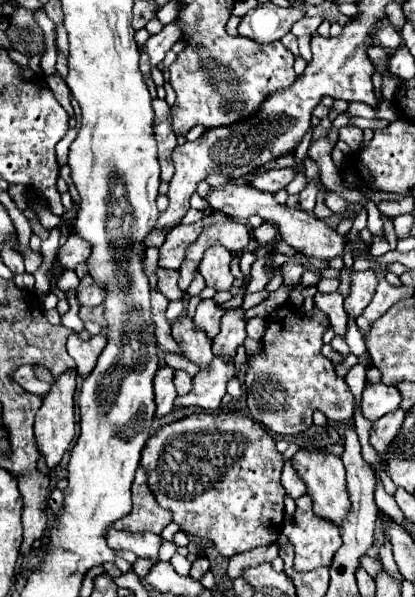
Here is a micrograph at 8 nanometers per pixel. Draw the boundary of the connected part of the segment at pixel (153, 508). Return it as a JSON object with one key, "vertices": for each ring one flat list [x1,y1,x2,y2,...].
{"vertices":[[138,466,136,478,132,484,132,502,134,508,128,516,114,522,116,530,128,530,128,532,152,532,160,534,170,522,172,512,156,506,156,500,152,498,152,492,148,490,148,476,144,474,144,468]]}

